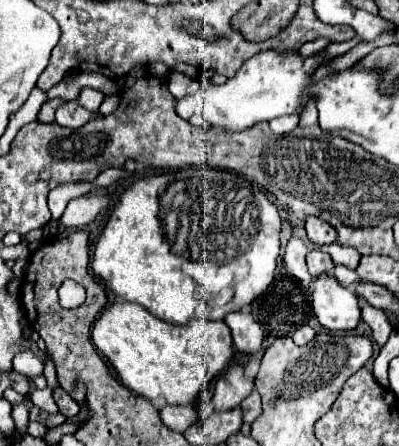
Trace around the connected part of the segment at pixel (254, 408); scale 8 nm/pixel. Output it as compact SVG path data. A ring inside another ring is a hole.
M256 390L250 392L250 396L242 402L242 412L244 412L244 422L252 424L256 420L256 416L262 414L262 404L260 404L260 396Z

